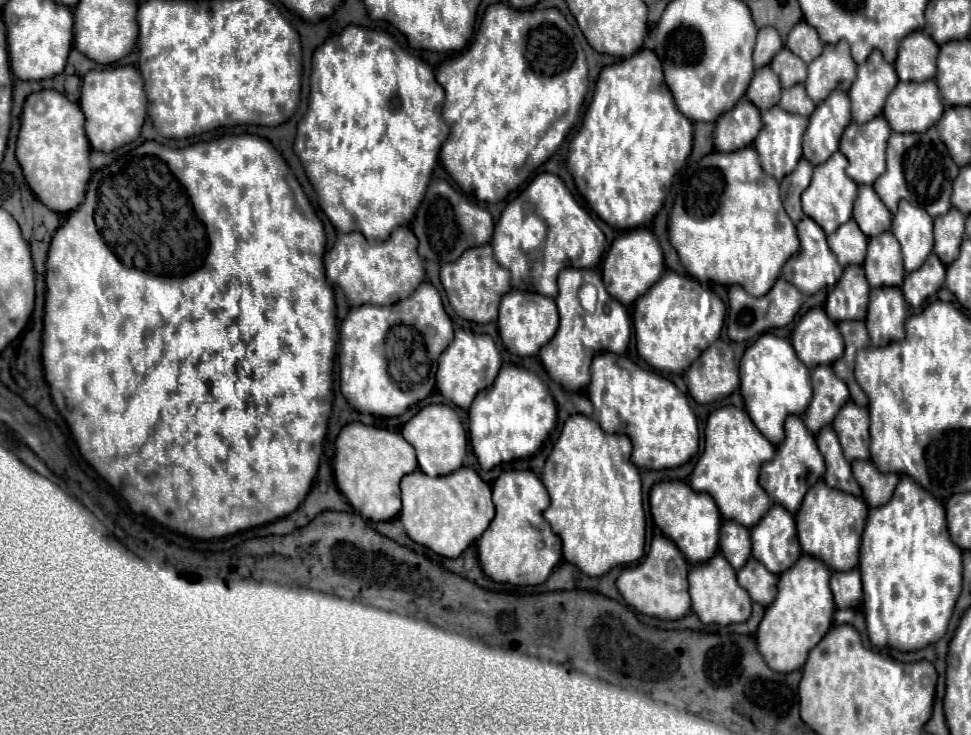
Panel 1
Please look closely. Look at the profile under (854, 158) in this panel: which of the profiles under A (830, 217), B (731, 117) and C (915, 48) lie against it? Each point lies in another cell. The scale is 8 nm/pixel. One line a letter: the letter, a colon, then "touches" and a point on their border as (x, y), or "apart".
A: touches (847, 166)
B: apart
C: apart

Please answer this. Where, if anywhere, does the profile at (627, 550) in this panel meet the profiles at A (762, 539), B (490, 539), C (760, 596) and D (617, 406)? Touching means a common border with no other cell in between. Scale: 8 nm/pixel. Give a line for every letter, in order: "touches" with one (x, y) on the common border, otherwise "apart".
A: apart
B: touches (547, 520)
C: apart
D: touches (622, 434)

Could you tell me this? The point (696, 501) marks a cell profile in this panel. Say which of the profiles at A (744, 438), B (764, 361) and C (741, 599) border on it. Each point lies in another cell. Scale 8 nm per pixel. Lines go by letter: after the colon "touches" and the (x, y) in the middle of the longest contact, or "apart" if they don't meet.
A: touches (708, 494)
B: apart
C: touches (705, 560)

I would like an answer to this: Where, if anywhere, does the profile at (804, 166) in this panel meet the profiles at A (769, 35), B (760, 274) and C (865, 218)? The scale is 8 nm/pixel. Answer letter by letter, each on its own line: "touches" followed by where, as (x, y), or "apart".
A: apart
B: touches (783, 206)
C: apart

